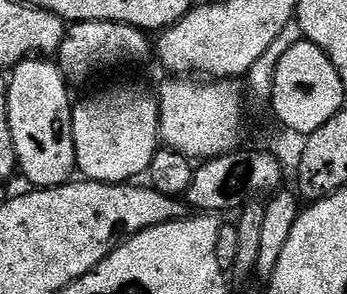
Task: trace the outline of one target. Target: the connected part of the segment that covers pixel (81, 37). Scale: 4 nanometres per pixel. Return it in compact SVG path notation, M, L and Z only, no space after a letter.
M77 21L67 26L58 50L61 73L69 82L88 81L103 69L116 69L127 61L144 61L150 57L150 37L142 29L117 21Z

